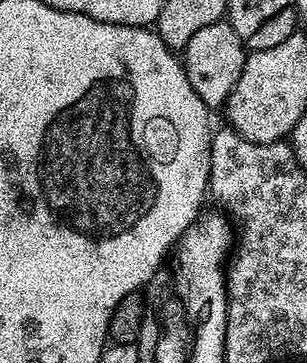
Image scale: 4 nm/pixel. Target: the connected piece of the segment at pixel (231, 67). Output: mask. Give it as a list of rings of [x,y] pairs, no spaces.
[[[225,19],[209,23],[209,27],[201,27],[201,31],[196,31],[193,39],[189,39],[187,46],[181,50],[185,75],[189,83],[193,83],[193,91],[201,95],[208,110],[222,110],[226,106],[227,97],[241,79],[243,68],[247,66],[247,55],[248,50],[241,43],[237,31],[233,31],[233,27]]]

